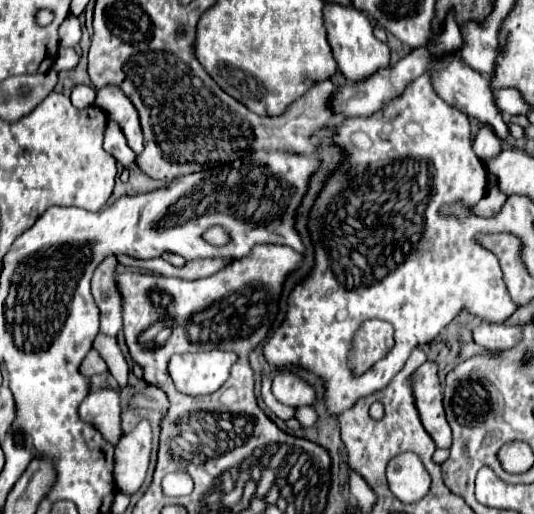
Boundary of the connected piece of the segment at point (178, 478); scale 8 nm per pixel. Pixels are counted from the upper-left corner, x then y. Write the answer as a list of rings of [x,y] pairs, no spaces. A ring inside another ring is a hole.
[[[169,473],[165,479],[163,479],[163,491],[165,495],[175,495],[175,497],[181,497],[181,495],[187,495],[191,493],[193,489],[193,479],[189,473]]]

